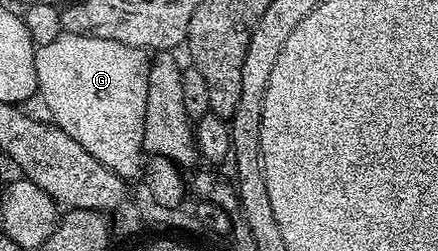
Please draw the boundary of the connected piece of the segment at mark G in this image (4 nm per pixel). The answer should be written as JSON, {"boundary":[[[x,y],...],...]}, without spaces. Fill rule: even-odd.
{"boundary":[[[59,34],[52,43],[35,50],[35,73],[39,99],[45,102],[52,122],[67,133],[95,161],[109,164],[115,174],[133,174],[143,160],[143,121],[147,117],[147,77],[150,56],[143,47],[123,45],[114,39],[90,35]]]}

